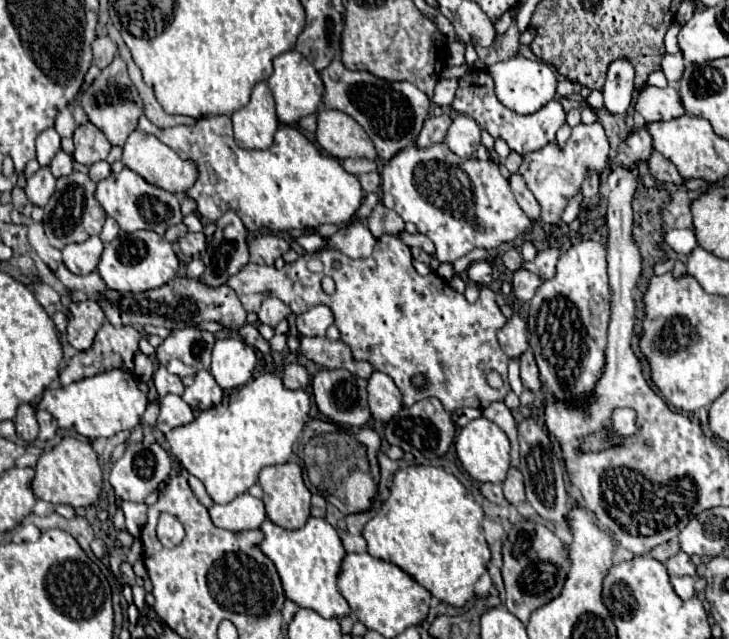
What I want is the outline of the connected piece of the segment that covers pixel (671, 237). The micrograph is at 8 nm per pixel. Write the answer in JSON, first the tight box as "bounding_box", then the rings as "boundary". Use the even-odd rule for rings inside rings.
{"bounding_box":[664,229,696,255],"boundary":[[[668,229],[664,233],[664,241],[682,255],[688,255],[696,247],[696,237],[692,229]]]}

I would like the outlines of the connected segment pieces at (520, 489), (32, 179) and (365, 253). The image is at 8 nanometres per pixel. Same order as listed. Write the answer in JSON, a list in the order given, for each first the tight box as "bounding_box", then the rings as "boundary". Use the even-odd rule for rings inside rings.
[{"bounding_box":[502,467,526,505],"boundary":[[[510,467],[508,477],[506,477],[506,481],[504,481],[502,485],[504,485],[504,497],[506,497],[512,505],[518,505],[518,503],[526,501],[522,473],[520,473],[516,467]]]},{"bounding_box":[24,167,56,207],"boundary":[[[40,167],[34,175],[28,177],[28,183],[24,187],[26,197],[34,205],[44,207],[48,203],[48,197],[54,193],[54,183],[56,183],[56,177],[50,173],[50,169],[48,167]]]},{"bounding_box":[320,223,374,259],"boundary":[[[356,223],[356,225],[342,227],[332,237],[326,237],[326,239],[320,237],[320,247],[338,249],[350,259],[366,259],[372,255],[374,235],[366,227],[366,223]]]}]

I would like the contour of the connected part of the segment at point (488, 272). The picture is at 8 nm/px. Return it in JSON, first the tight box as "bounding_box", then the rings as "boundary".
{"bounding_box":[468,261,492,285],"boundary":[[[476,261],[468,267],[468,277],[478,285],[488,285],[492,281],[492,265],[488,261]]]}

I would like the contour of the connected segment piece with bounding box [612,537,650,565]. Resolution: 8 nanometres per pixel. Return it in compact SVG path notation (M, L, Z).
M614 537L613 538L613 541L614 541L614 545L615 545L615 551L614 551L614 555L613 555L613 565L618 565L618 563L624 563L624 561L632 561L632 559L634 559L634 557L650 557L650 555L636 555L636 553L632 553L631 551L628 551L628 549L624 549L624 547L622 547L622 545L620 545L620 543L616 542L614 540Z

